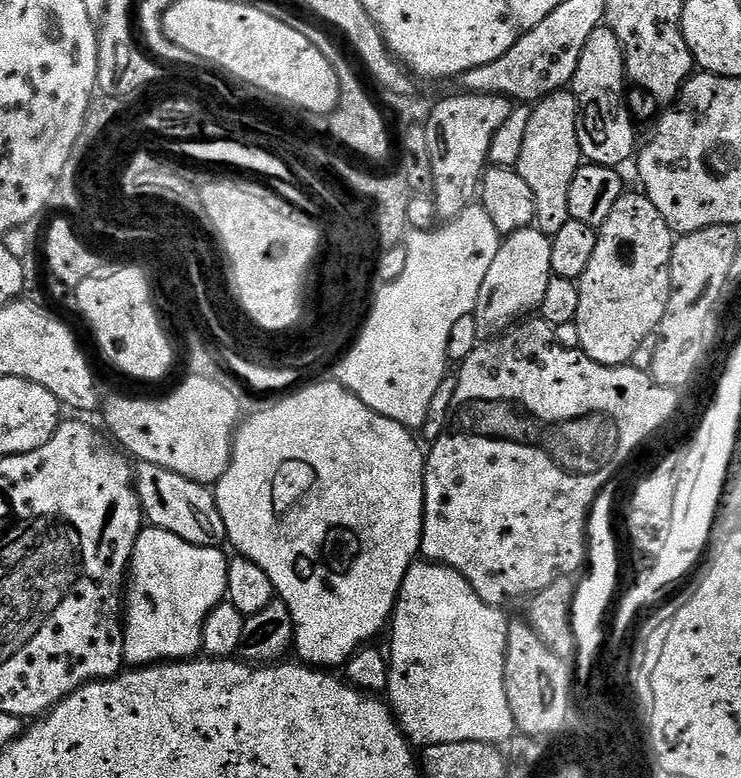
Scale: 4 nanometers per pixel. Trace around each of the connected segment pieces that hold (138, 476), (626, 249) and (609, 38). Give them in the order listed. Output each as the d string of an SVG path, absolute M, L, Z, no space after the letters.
M143 462L135 465L134 487L151 527L170 530L170 534L178 534L178 538L203 548L220 548L227 541L226 526L211 487L194 482L182 474L174 474L162 466Z
M625 191L622 198L610 210L610 218L598 229L594 258L590 266L580 276L580 297L575 324L578 328L580 351L594 362L611 368L623 368L631 365L634 350L639 344L659 329L662 318L668 309L672 297L672 246L674 233L671 226L658 214L658 206L650 202L643 191Z
M606 26L595 28L586 46L582 46L578 70L570 85L582 113L578 120L581 127L580 155L589 164L620 166L623 160L631 161L637 151L636 128L632 125L632 112L624 101L624 84L624 45L618 42L614 30Z

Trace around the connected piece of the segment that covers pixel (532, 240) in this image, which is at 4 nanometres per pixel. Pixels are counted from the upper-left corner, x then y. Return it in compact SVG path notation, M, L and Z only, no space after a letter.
M535 226L501 239L498 254L482 282L482 290L478 290L474 315L481 342L504 335L517 322L531 317L539 309L542 298L546 298L546 286L550 286L554 275L551 250L550 237Z

